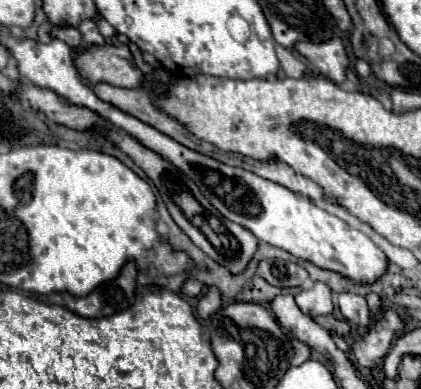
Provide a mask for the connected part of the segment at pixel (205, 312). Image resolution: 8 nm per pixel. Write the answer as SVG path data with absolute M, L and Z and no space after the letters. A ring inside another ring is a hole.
M209 286L207 294L197 304L197 314L201 318L209 318L221 306L221 292L215 286Z

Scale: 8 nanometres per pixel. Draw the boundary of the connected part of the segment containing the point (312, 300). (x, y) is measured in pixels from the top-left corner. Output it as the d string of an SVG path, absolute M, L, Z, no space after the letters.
M315 282L315 284L307 286L307 288L303 288L295 296L295 302L301 308L301 312L305 312L305 314L309 314L313 318L333 312L331 290L325 284L321 284L321 282Z

